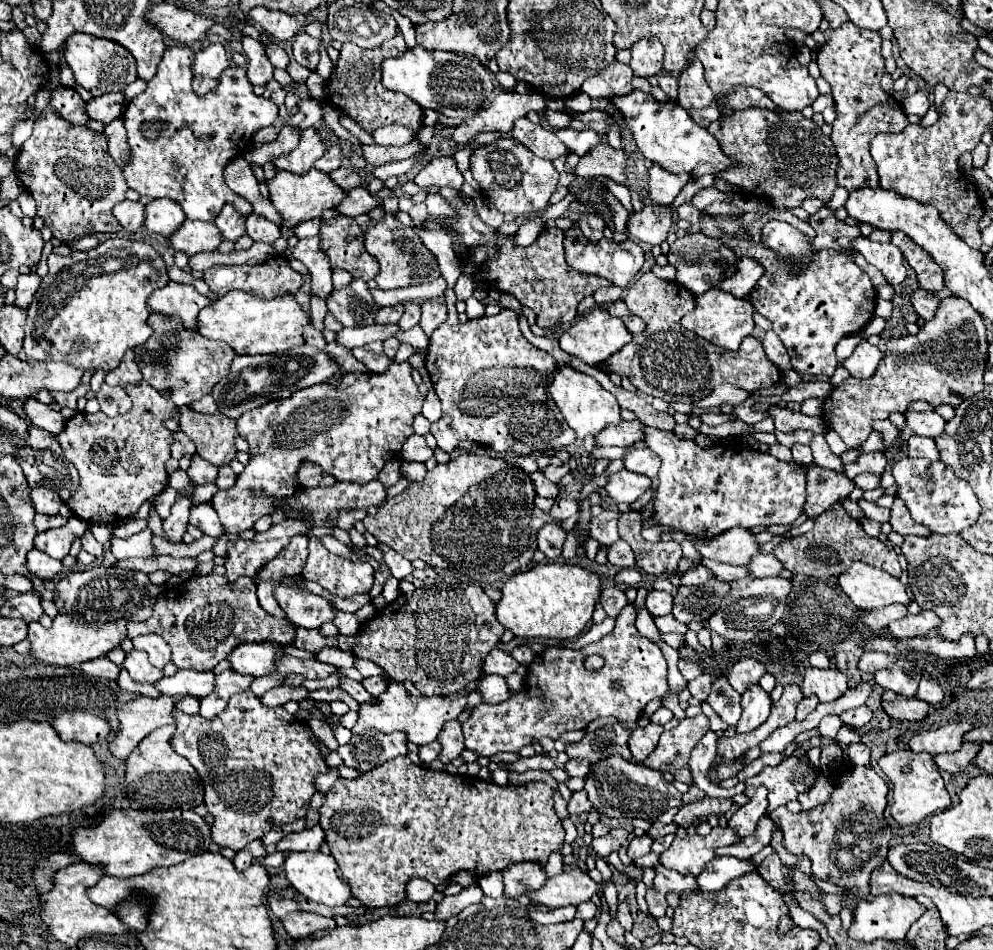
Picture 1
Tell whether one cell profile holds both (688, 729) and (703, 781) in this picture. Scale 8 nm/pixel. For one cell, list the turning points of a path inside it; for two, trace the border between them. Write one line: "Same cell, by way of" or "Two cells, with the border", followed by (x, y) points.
Two cells, with the border (692, 783), (691, 769), (688, 767), (689, 756), (692, 754), (693, 748), (699, 743), (699, 740), (710, 730)

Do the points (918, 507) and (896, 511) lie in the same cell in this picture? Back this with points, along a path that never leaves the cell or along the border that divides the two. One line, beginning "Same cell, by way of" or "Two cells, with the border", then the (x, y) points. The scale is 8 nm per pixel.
Two cells, with the border (896, 499), (901, 499), (902, 503), (905, 503), (913, 520), (916, 520), (919, 524), (924, 524), (932, 533)

